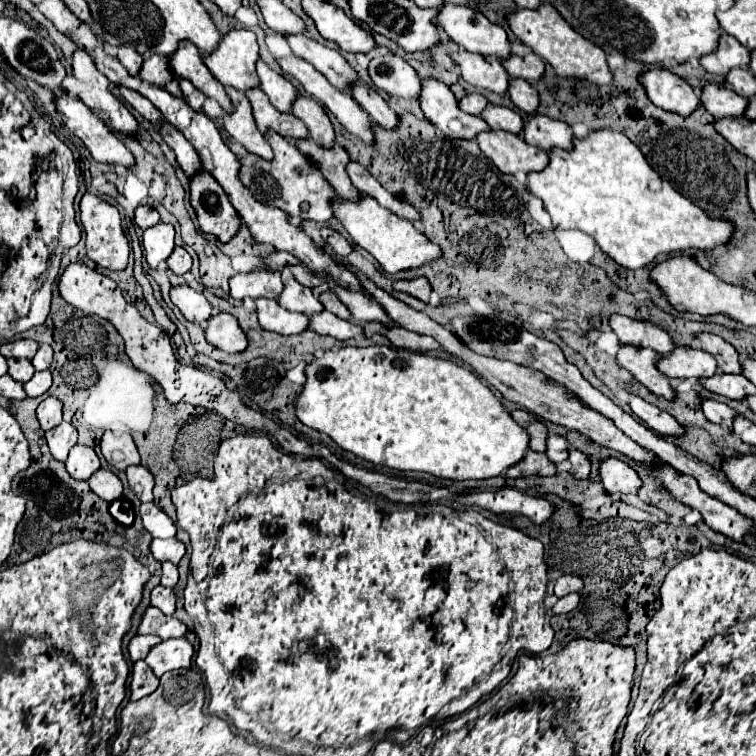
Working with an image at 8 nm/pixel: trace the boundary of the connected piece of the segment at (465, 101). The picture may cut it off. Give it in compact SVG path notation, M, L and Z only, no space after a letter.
M466 94L464 98L458 100L460 110L464 110L468 114L474 114L474 116L478 116L484 110L486 104L488 104L488 100L482 94Z

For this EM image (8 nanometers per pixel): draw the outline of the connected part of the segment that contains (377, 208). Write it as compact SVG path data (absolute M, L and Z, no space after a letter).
M362 196L360 202L344 200L334 206L334 214L340 220L340 224L348 230L354 244L368 250L380 262L384 272L388 272L388 274L396 274L396 272L412 270L412 268L422 268L442 256L440 246L432 244L426 238L426 234L416 230L416 226L412 222L382 208L372 196Z

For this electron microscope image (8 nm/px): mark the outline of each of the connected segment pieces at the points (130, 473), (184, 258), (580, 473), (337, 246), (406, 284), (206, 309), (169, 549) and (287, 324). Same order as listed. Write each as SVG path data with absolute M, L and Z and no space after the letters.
M130 466L126 468L128 484L132 492L142 500L142 502L152 502L152 486L154 486L154 476L144 468L144 466Z
M180 246L174 248L174 252L170 254L170 258L168 258L166 262L168 262L168 268L170 268L174 274L178 274L178 276L186 274L186 272L192 268L192 258L190 258L190 254L188 254L184 248L180 248Z
M570 450L570 464L572 464L572 468L570 468L570 474L574 476L574 478L582 478L582 480L586 480L588 476L590 476L590 458L584 454L584 452L578 452L578 450Z
M322 228L322 238L324 238L324 242L328 242L328 246L332 246L332 250L336 250L336 254L340 254L340 256L348 256L354 248L348 244L348 240L342 236L342 234L338 234L336 230L332 230L332 228Z
M416 278L416 280L398 280L394 282L394 290L396 292L406 292L418 300L422 300L424 304L428 302L430 296L430 282L426 278Z
M174 286L170 290L170 298L190 322L204 324L212 316L212 304L206 300L204 294L192 290L190 286Z
M154 538L152 540L152 556L158 560L158 562L172 562L172 564L178 564L184 556L184 544L176 538L166 538L166 540L160 540L160 538Z
M256 298L256 314L262 330L278 332L278 334L300 334L308 328L308 316L300 312L284 310L272 298Z

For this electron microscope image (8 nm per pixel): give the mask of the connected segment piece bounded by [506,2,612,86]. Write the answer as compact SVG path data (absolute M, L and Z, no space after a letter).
M542 2L536 10L524 8L524 10L516 10L512 14L506 14L506 20L508 20L510 30L520 38L520 42L526 44L528 48L532 48L532 52L538 54L540 58L550 62L558 76L584 78L584 80L598 84L598 86L612 82L612 72L606 64L604 50L600 50L598 46L592 46L592 42L588 42L584 36L574 32L572 26L568 26L564 22L564 18L560 18L560 14L556 14L554 6L548 6L546 2Z

